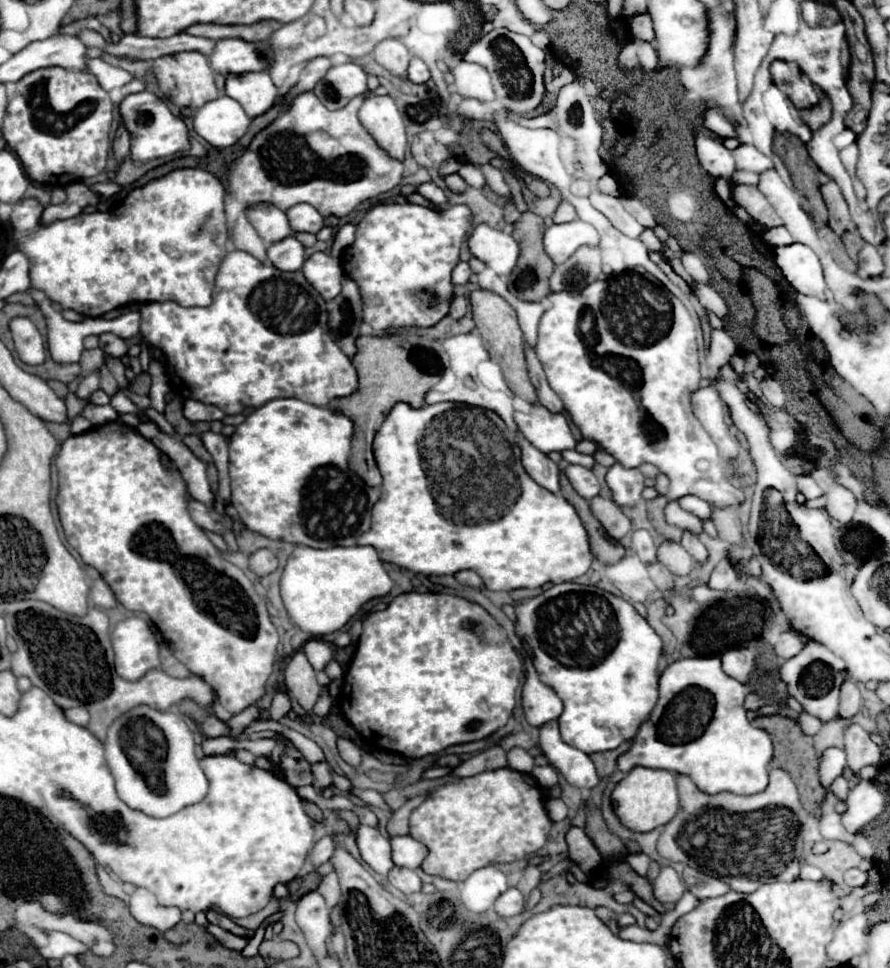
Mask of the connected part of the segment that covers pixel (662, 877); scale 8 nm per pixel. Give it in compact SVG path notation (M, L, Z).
M663 867L653 883L653 891L661 903L677 903L685 893L685 883L673 867Z

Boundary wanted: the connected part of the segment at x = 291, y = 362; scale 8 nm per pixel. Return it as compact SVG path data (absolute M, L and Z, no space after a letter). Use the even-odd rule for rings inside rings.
M289 235L269 245L266 260L277 269L269 263L257 261L245 251L227 253L221 261L213 303L209 307L181 307L173 301L141 305L141 335L165 353L171 389L181 399L197 399L219 407L227 415L233 415L241 413L245 407L261 407L279 397L297 397L305 399L305 403L325 407L331 399L349 397L357 391L357 371L351 365L351 359L329 335L325 299L299 271L305 263L305 247Z

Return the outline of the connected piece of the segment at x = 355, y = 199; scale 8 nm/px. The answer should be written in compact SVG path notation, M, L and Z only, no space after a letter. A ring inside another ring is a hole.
M313 93L293 99L289 111L255 135L243 157L229 173L233 195L243 205L271 203L281 211L297 203L313 205L323 217L345 217L365 199L377 197L399 185L403 163L391 159L361 127L357 111L363 95L343 109L329 111Z

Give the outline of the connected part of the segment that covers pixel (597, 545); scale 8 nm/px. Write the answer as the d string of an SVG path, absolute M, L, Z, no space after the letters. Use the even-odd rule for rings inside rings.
M561 475L561 495L563 495L563 497L575 507L575 511L579 513L579 517L581 517L581 521L583 521L589 537L591 537L591 551L593 551L593 555L595 555L601 563L617 563L617 561L621 561L623 555L625 555L625 549L619 547L617 541L609 539L609 535L607 535L607 531L601 527L599 519L591 513L589 503L587 503L581 495L577 495L577 491L573 491L573 487L569 485L569 481L567 481L565 475Z

